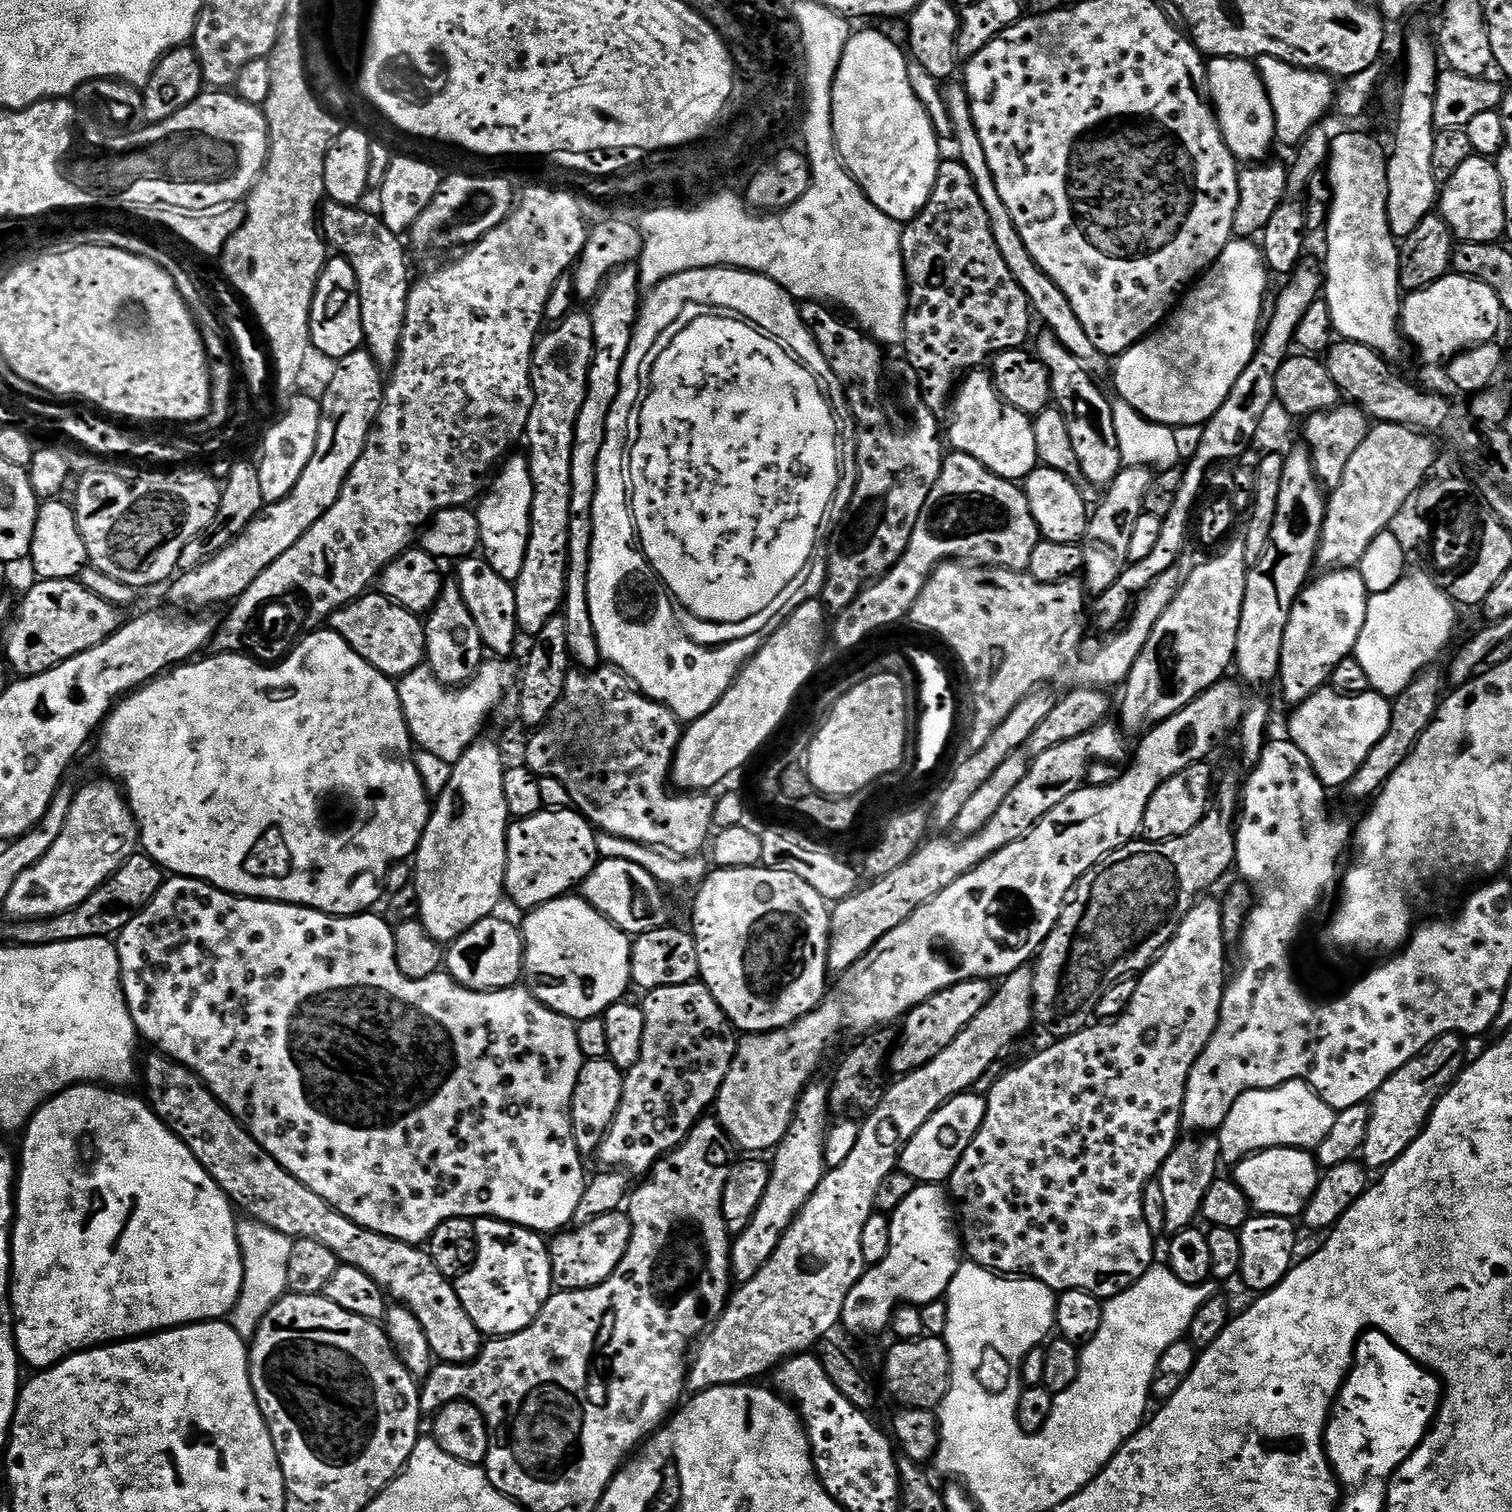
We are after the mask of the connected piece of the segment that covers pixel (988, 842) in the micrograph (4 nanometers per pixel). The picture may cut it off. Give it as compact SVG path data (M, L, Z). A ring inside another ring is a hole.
M1105 722L1078 738L1070 738L1070 742L1058 742L1058 746L1050 746L1050 750L1038 754L1029 763L1026 778L1022 778L1022 782L1018 782L1018 786L1014 786L1014 791L1011 794L1006 794L1006 802L1002 802L1002 806L998 806L998 814L994 814L994 818L990 818L990 822L986 822L986 826L982 830L965 835L960 838L960 841L929 839L921 844L920 849L906 862L902 862L902 866L898 866L898 870L894 870L894 874L886 874L886 878L865 883L853 896L835 901L834 907L831 909L832 934L828 942L829 973L848 972L850 966L854 966L854 962L858 962L877 942L886 938L886 934L890 934L890 930L894 930L894 926L902 926L902 922L906 922L906 918L910 918L910 914L914 914L914 910L918 910L918 906L922 906L926 902L930 902L930 898L942 894L942 890L946 890L946 886L958 882L958 878L962 878L962 874L974 870L986 858L990 858L998 850L1010 846L1010 842L1018 842L1022 839L1042 817L1050 814L1050 810L1054 810L1054 806L1058 806L1058 802L1062 802L1062 798L1070 798L1070 794L1085 787L1088 779L1088 767L1093 761L1103 761L1106 764L1115 765L1127 752L1129 755L1130 744L1128 748L1124 739L1126 739L1125 733L1115 723Z

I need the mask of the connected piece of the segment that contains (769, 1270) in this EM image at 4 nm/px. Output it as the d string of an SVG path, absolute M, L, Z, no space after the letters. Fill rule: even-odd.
M1025 966L1016 972L1011 972L1009 976L1003 977L999 981L998 987L993 991L990 1002L986 1002L986 1006L982 1006L982 1010L978 1010L978 1014L974 1014L974 1022L970 1022L970 1026L966 1030L962 1030L962 1034L958 1034L958 1038L954 1038L954 1042L950 1042L950 1046L946 1046L946 1050L942 1050L942 1054L938 1054L938 1058L934 1058L930 1062L926 1062L926 1066L922 1066L913 1072L905 1072L899 1077L897 1084L889 1083L887 1085L882 1102L878 1102L878 1106L874 1111L867 1113L863 1117L860 1124L860 1133L858 1134L858 1142L854 1142L854 1150L850 1150L850 1155L846 1158L846 1162L842 1162L842 1166L837 1168L828 1168L825 1171L822 1182L818 1186L818 1190L814 1190L814 1194L804 1203L804 1208L800 1211L799 1216L792 1221L792 1225L784 1232L784 1237L780 1240L780 1245L774 1250L774 1254L766 1262L766 1266L762 1266L762 1270L758 1270L758 1274L752 1280L743 1281L733 1291L727 1307L724 1312L716 1319L710 1331L695 1345L694 1355L690 1360L690 1367L686 1377L686 1384L693 1393L704 1392L708 1388L717 1388L718 1386L726 1386L727 1384L747 1384L755 1381L755 1376L760 1376L771 1373L781 1362L788 1359L790 1356L799 1356L807 1353L809 1350L815 1349L820 1341L829 1335L828 1332L832 1327L837 1327L840 1324L840 1315L846 1306L846 1294L850 1294L850 1290L854 1290L854 1286L860 1281L861 1276L866 1271L866 1265L862 1258L862 1226L866 1226L866 1222L874 1214L876 1206L876 1195L878 1194L878 1186L882 1186L882 1181L886 1179L890 1173L897 1171L900 1155L906 1146L906 1142L910 1142L910 1138L914 1138L914 1134L918 1134L918 1130L922 1130L922 1126L926 1126L926 1122L931 1116L939 1110L939 1108L950 1098L960 1096L962 1093L975 1089L978 1078L982 1078L982 1074L986 1074L997 1063L996 1059L1027 1030L1028 1027L1033 1027L1034 1017L1032 1014L1032 995L1034 994L1034 978L1032 977L1032 968Z

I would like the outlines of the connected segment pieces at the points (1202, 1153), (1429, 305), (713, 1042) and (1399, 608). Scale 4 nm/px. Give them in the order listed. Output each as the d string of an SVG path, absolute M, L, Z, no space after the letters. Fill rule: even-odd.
M1188 1134L1177 1143L1176 1149L1160 1167L1159 1181L1166 1202L1166 1226L1164 1232L1175 1234L1184 1232L1197 1223L1200 1207L1206 1198L1206 1190L1218 1178L1216 1172L1222 1168L1220 1142L1212 1134Z
M1449 274L1403 297L1400 327L1407 343L1420 351L1426 363L1443 365L1459 352L1466 352L1479 344L1493 343L1500 328L1500 316L1502 309L1495 290L1474 277Z
M697 982L695 984L683 984L682 986L662 986L658 990L647 993L643 997L642 1007L644 1009L644 1017L646 1018L646 1030L642 1033L642 1054L638 1058L638 1062L634 1062L632 1068L627 1069L624 1078L624 1089L622 1090L622 1102L618 1106L618 1114L614 1114L614 1122L610 1126L610 1130L606 1134L606 1138L600 1143L600 1149L595 1152L595 1159L600 1159L605 1169L619 1170L629 1177L639 1178L647 1177L652 1171L652 1167L659 1160L663 1160L669 1152L673 1152L676 1147L681 1144L690 1134L690 1130L700 1120L705 1119L704 1112L713 1107L716 1102L716 1095L720 1093L722 1082L726 1082L726 1074L730 1070L730 1066L736 1057L736 1046L738 1043L738 1033L732 1024L726 1018L726 1014L718 1006L718 1002L714 1002L714 994L710 994L710 990L704 983Z
M1422 570L1407 571L1396 583L1396 585L1386 592L1370 594L1367 602L1366 623L1362 626L1362 634L1358 634L1358 642L1356 643L1355 657L1357 662L1362 666L1362 670L1366 670L1366 678L1370 678L1370 689L1377 692L1388 699L1395 699L1398 694L1402 694L1402 690L1406 690L1406 686L1410 686L1410 682L1414 682L1414 678L1428 667L1437 663L1436 659L1445 650L1446 646L1451 642L1454 630L1456 628L1456 611L1458 611L1455 601L1451 600L1447 591L1439 586L1439 583L1433 578L1431 573L1426 574Z

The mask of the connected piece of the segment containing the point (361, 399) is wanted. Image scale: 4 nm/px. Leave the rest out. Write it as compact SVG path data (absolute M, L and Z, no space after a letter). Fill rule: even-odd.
M367 350L354 354L346 354L346 358L335 361L332 377L324 388L324 397L318 400L318 423L316 425L316 445L314 458L306 462L306 470L302 470L302 478L298 478L298 486L286 498L267 505L264 511L242 530L214 558L202 562L200 566L189 572L180 572L167 585L168 600L176 610L212 610L215 604L227 605L235 602L248 589L250 582L270 566L334 502L338 502L338 494L342 494L342 486L354 470L354 462L362 458L362 450L366 450L366 442L370 430L376 425L380 407L384 401L385 373Z

